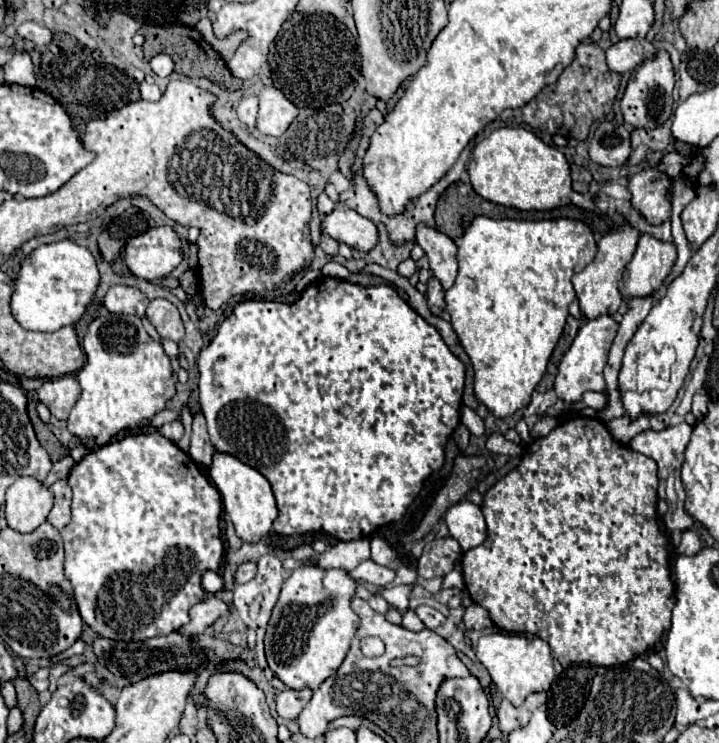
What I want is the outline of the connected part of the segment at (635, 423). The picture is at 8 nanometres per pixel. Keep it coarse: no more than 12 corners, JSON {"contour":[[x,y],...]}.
{"contour":[[624,415],[608,423],[612,437],[628,445],[650,429],[650,415]]}

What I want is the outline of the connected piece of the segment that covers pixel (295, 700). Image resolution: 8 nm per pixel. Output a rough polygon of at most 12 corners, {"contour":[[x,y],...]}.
{"contour":[[284,689],[276,693],[278,715],[298,719],[312,691]]}

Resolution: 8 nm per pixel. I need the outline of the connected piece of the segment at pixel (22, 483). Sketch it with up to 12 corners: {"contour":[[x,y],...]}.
{"contour":[[36,477],[6,491],[6,521],[34,531],[54,503]]}

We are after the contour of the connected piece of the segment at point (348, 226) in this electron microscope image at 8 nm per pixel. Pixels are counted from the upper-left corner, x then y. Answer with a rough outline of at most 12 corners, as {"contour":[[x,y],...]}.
{"contour":[[340,207],[322,219],[322,233],[364,253],[378,229]]}

